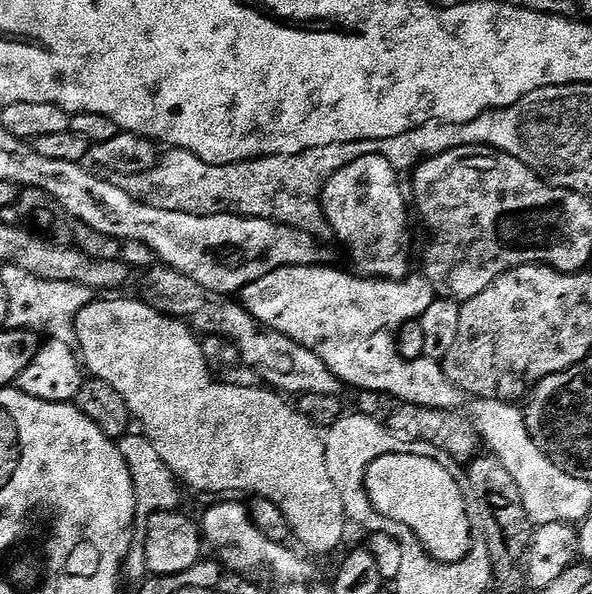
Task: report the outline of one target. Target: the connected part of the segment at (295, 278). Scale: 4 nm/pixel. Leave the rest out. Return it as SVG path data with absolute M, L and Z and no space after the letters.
M295 266L280 268L259 282L251 282L239 294L239 303L259 322L268 328L287 334L295 342L307 346L341 380L342 385L353 387L353 390L366 388L379 390L396 396L401 404L414 404L428 408L447 408L457 410L462 407L463 394L445 377L444 367L434 361L404 360L397 353L397 332L412 320L420 320L423 310L431 306L435 293L425 281L424 275L410 274L404 280L375 280L354 274L352 271L340 272L334 266Z

